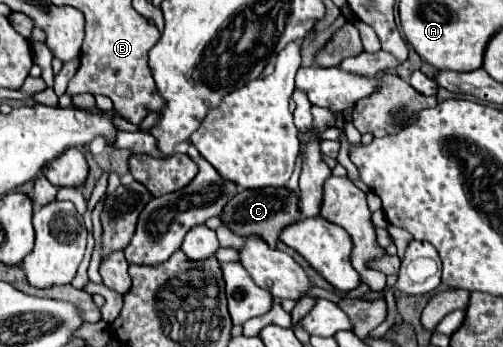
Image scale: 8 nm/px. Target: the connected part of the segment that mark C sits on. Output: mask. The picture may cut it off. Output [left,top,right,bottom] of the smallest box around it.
[222,187,300,247]

